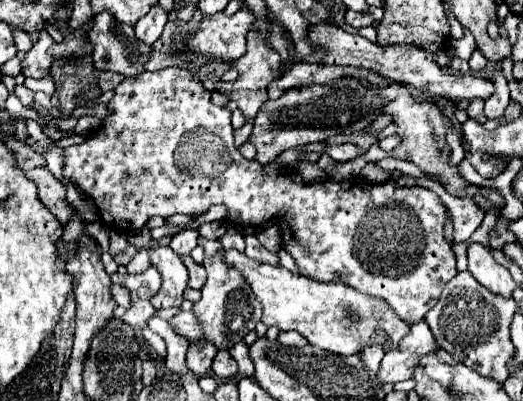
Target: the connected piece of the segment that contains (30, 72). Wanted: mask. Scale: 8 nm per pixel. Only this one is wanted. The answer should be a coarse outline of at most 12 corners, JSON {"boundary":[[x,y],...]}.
{"boundary":[[46,30],[20,62],[26,78],[44,78],[52,64],[48,48],[54,44]]}

